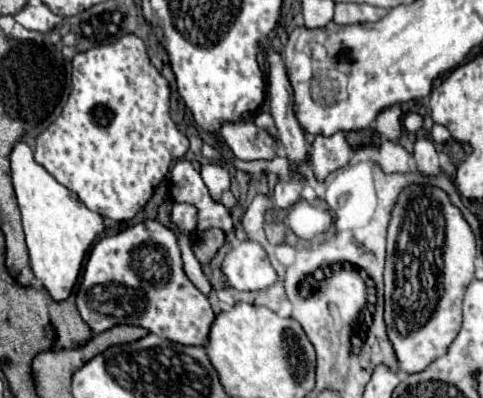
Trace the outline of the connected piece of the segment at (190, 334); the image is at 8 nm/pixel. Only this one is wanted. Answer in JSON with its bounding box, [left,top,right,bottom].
[77,220,215,346]

